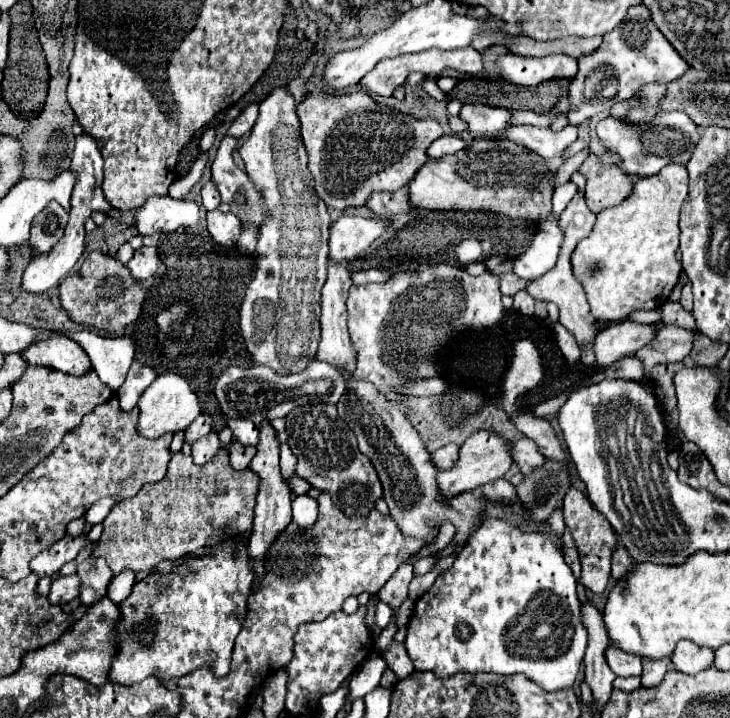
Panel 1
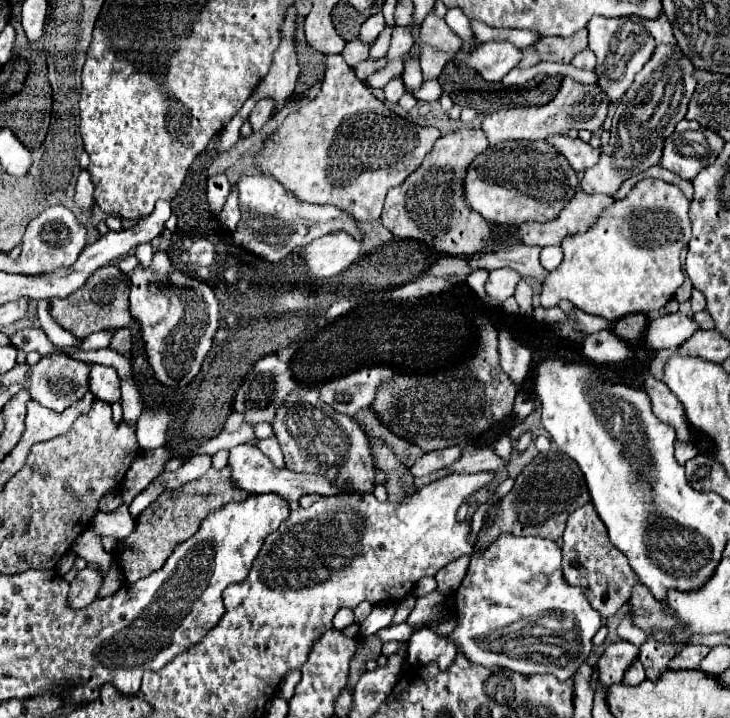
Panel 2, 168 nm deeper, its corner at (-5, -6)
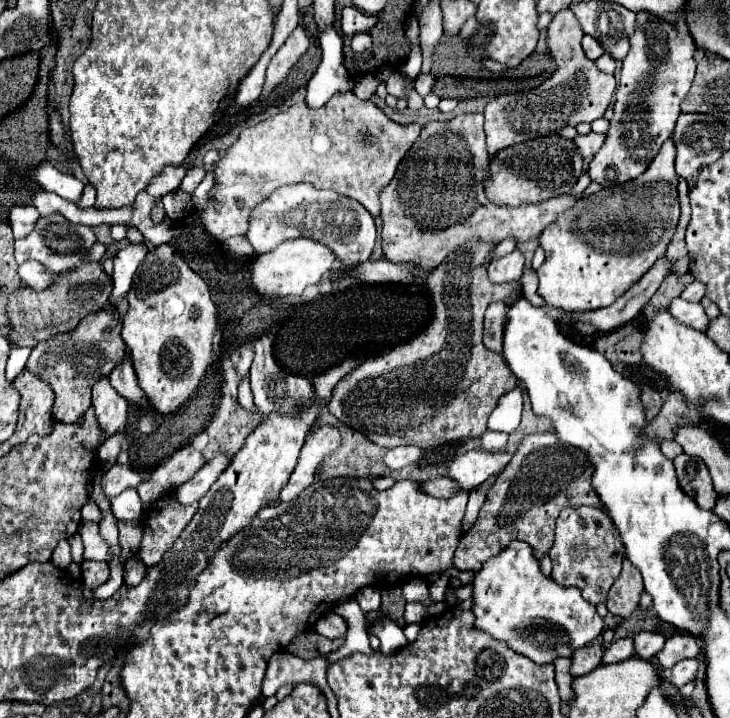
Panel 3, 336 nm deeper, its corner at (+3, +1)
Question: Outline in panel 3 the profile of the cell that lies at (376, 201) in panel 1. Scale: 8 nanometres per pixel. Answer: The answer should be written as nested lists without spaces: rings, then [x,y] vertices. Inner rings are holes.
[[[481,113],[457,115],[451,121],[425,125],[417,143],[399,163],[391,183],[379,191],[385,257],[393,263],[411,261],[421,269],[433,269],[447,253],[463,247],[467,241],[501,243],[503,239],[513,239],[521,245],[537,239],[545,225],[555,223],[559,213],[573,209],[583,199],[561,195],[535,205],[493,205],[483,193],[485,161],[489,161],[489,153]]]

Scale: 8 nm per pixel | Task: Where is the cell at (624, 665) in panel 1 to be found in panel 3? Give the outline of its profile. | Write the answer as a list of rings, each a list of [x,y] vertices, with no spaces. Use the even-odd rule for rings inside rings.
[[[599,643],[577,649],[577,653],[573,653],[573,663],[571,663],[573,677],[587,675],[593,669],[597,669],[603,663],[603,653],[605,653],[605,647]]]

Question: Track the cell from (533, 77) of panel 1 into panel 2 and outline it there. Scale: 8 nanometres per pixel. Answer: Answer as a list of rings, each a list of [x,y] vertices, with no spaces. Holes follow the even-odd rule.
[[[587,48],[587,50],[583,50],[581,56],[577,56],[571,64],[577,66],[577,68],[583,68],[583,70],[593,70],[593,68],[597,66],[597,56]]]

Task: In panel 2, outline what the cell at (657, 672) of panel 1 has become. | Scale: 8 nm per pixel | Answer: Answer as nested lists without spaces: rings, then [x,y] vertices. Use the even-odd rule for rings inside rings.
[[[647,640],[639,648],[639,660],[645,668],[649,680],[657,680],[659,674],[667,668],[669,660],[675,656],[677,648],[665,648],[665,644],[657,644],[657,640]]]

